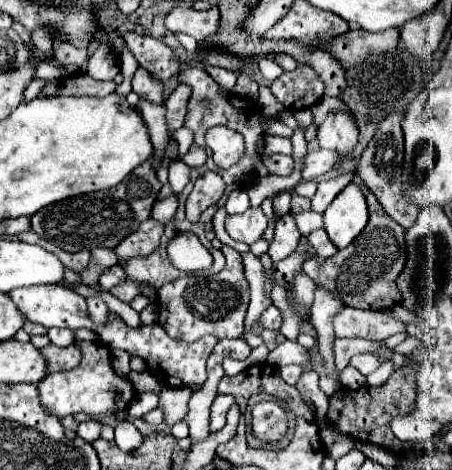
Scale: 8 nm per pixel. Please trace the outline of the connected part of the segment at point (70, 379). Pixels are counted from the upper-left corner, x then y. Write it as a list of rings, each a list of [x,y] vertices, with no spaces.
[[[74,341],[82,353],[82,361],[78,367],[72,371],[62,371],[62,373],[52,373],[46,379],[42,379],[36,387],[40,393],[42,407],[58,417],[64,419],[68,415],[76,413],[88,413],[88,415],[106,415],[106,417],[116,417],[122,413],[128,403],[134,397],[134,387],[130,381],[124,381],[116,377],[112,363],[110,363],[110,349],[102,343],[88,343],[88,341]]]

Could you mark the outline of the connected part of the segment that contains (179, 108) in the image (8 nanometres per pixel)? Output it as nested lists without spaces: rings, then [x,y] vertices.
[[[182,83],[168,97],[168,101],[166,101],[166,109],[168,109],[168,113],[166,113],[168,131],[174,131],[174,129],[178,129],[178,127],[184,125],[184,117],[186,117],[190,95],[192,95],[192,87],[188,87],[188,85]]]

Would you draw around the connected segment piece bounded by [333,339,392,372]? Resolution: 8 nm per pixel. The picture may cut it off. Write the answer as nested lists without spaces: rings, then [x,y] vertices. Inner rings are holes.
[[[336,339],[333,351],[336,368],[339,372],[344,371],[352,355],[356,355],[360,351],[372,351],[386,359],[390,359],[390,355],[392,355],[392,351],[384,343],[374,343],[374,341],[366,341],[366,339]]]

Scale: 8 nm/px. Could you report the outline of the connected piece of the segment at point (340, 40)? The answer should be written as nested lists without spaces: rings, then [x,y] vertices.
[[[364,29],[348,31],[334,39],[334,43],[328,47],[330,53],[348,69],[356,63],[362,63],[372,53],[390,51],[398,45],[400,29],[386,29],[382,33],[366,33]]]

